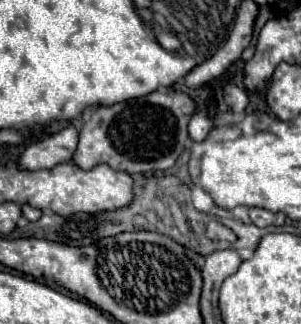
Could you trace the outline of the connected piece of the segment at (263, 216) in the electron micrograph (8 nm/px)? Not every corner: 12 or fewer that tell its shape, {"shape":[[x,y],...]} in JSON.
{"shape":[[259,207],[249,209],[257,227],[285,223],[285,213],[269,213]]}

